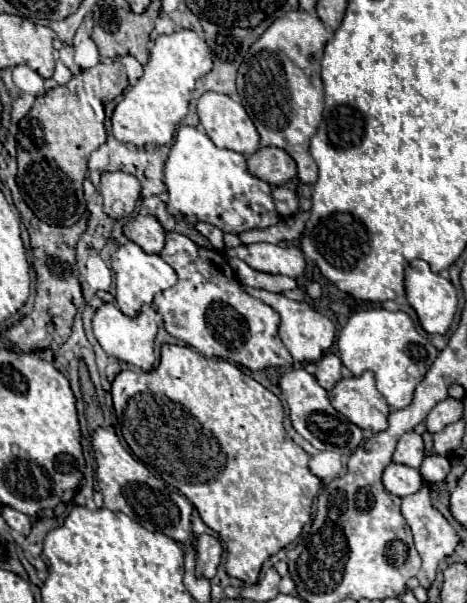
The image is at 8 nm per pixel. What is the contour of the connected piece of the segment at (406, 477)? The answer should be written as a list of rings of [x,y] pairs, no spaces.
[[[390,463],[382,473],[382,483],[390,495],[406,497],[422,487],[422,475],[412,467]]]

